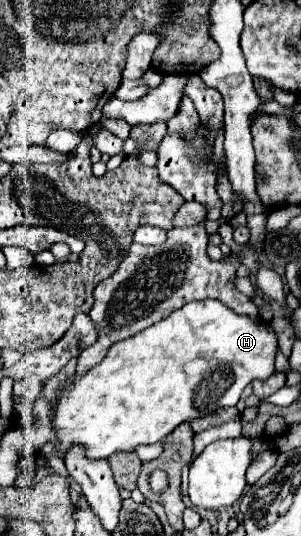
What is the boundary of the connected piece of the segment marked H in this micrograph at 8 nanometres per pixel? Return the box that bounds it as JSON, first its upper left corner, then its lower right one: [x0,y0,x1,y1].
[54,300,278,458]

